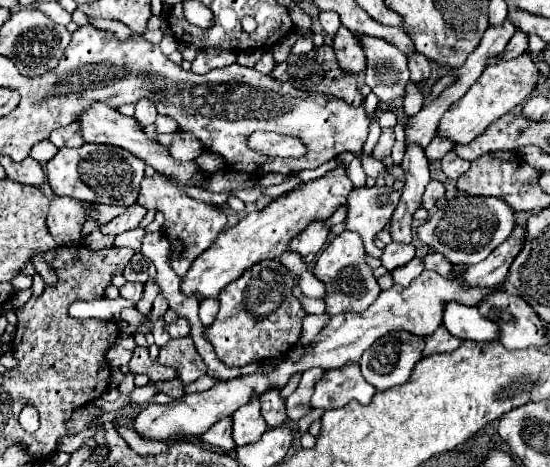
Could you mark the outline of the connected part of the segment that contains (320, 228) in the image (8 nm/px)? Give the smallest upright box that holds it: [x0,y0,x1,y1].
[289,221,331,257]

